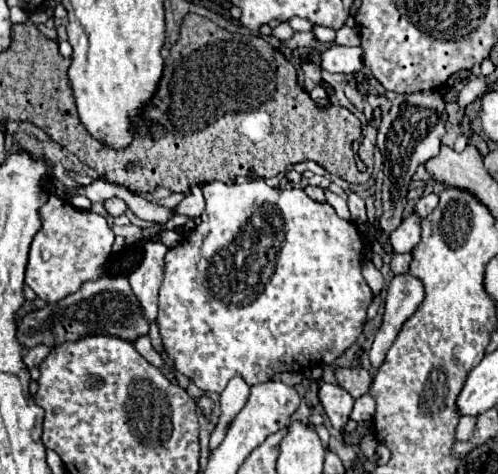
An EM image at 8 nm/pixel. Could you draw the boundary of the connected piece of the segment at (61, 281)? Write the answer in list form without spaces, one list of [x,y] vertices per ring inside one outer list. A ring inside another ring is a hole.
[[[49,195],[47,203],[39,209],[39,217],[41,229],[33,237],[25,269],[25,283],[37,293],[39,299],[45,303],[59,301],[61,297],[77,291],[85,281],[103,277],[103,267],[115,239],[103,215],[79,211],[71,203]]]

